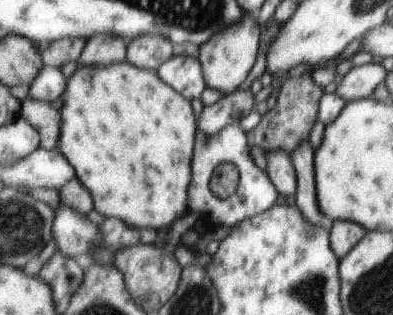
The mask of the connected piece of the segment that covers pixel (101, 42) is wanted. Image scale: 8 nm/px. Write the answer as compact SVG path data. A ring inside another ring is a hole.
M112 33L96 35L88 42L88 47L78 66L84 64L124 63L129 59L130 41Z

